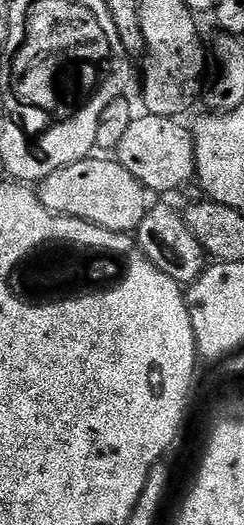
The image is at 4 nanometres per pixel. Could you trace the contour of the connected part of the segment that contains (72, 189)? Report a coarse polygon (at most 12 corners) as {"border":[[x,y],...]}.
{"border":[[109,156],[51,172],[52,214],[127,235],[147,209],[145,185]]}

